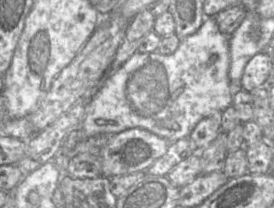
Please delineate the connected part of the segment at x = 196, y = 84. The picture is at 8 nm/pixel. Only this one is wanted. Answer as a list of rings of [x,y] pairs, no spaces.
[[[206,17],[194,34],[181,39],[174,53],[162,55],[157,52],[136,52],[121,67],[109,73],[86,106],[81,138],[116,134],[131,128],[142,128],[169,142],[189,138],[198,122],[206,117],[220,117],[231,105],[229,66],[229,37],[219,31],[214,17]]]

